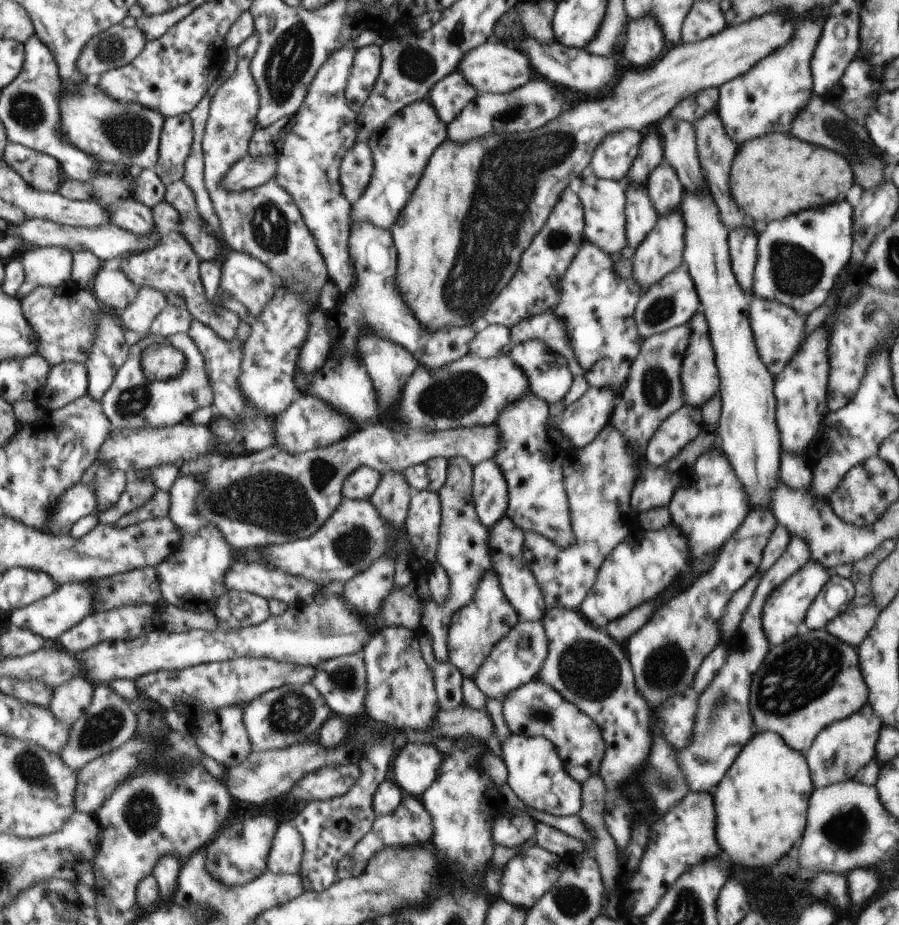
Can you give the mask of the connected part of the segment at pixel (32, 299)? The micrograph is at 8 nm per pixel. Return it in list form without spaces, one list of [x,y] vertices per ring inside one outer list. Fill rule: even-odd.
[[[71,284],[39,285],[19,301],[24,317],[35,330],[36,340],[39,340],[39,351],[36,355],[42,356],[51,366],[65,361],[84,363],[88,360],[96,339],[98,322],[94,320],[94,316],[101,312],[100,304],[90,288],[80,288]]]

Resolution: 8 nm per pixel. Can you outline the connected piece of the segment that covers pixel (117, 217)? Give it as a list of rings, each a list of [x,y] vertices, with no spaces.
[[[133,199],[114,202],[110,206],[104,206],[104,210],[108,212],[112,225],[136,236],[148,236],[155,230],[152,209]]]

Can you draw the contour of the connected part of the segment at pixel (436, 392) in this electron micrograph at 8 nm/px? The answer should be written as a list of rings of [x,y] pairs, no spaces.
[[[469,353],[443,368],[419,365],[404,384],[398,416],[404,420],[404,427],[426,432],[490,426],[506,406],[512,406],[527,393],[528,378],[510,355],[482,359]]]

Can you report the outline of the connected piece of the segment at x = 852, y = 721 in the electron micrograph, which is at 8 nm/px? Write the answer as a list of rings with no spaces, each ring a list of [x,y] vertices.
[[[866,704],[860,712],[824,728],[819,736],[816,736],[805,756],[812,786],[818,789],[854,779],[856,774],[875,758],[880,726],[880,718]]]

